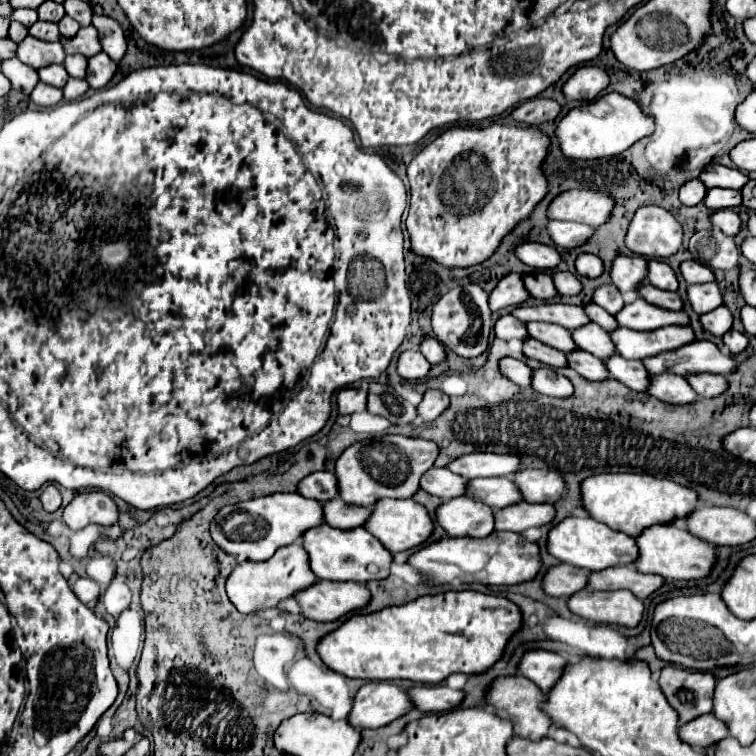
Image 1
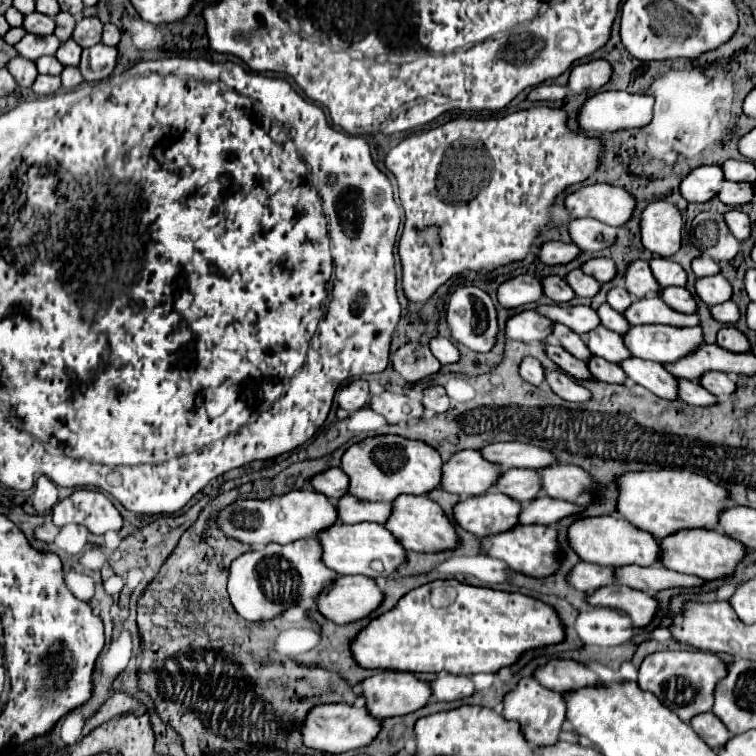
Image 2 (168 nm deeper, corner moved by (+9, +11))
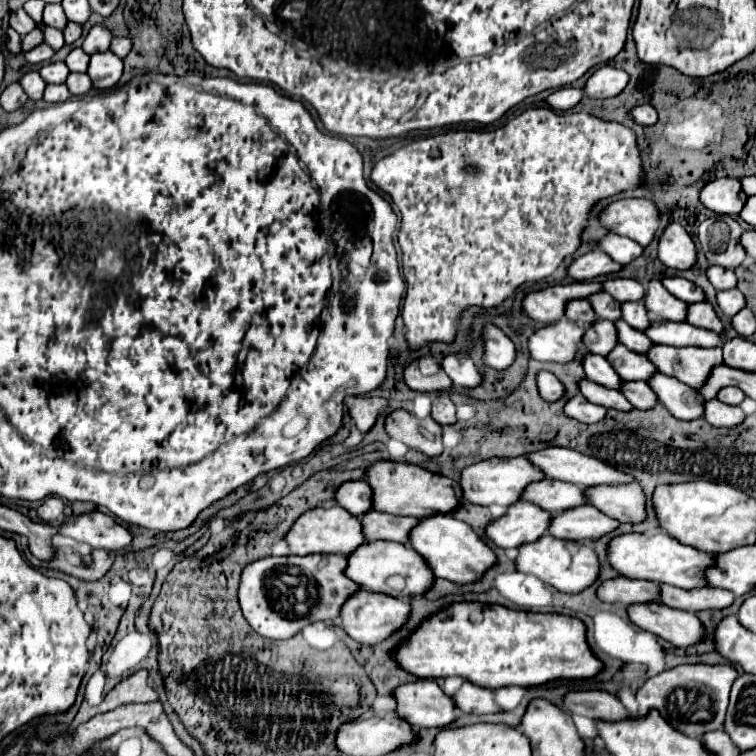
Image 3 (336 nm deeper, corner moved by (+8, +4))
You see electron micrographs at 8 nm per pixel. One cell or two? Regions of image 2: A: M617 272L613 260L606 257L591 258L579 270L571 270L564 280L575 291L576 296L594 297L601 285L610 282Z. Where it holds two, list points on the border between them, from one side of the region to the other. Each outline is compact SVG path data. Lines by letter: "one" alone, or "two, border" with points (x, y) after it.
A: two, border (579, 269), (591, 275), (601, 284)

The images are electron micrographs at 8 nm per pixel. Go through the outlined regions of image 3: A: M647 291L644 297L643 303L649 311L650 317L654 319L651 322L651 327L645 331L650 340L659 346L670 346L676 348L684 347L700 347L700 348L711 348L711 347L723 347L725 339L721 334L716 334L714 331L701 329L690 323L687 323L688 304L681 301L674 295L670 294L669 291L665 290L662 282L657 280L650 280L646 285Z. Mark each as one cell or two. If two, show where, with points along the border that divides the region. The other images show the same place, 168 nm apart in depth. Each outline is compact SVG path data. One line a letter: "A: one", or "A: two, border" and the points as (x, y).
A: two, border (654, 320), (670, 321), (686, 322)

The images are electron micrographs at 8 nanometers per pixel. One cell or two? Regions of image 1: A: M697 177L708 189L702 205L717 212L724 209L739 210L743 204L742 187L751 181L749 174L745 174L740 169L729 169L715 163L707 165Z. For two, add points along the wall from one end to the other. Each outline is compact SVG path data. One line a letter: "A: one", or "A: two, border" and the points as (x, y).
A: two, border (708, 189), (713, 186), (719, 186), (740, 190)

